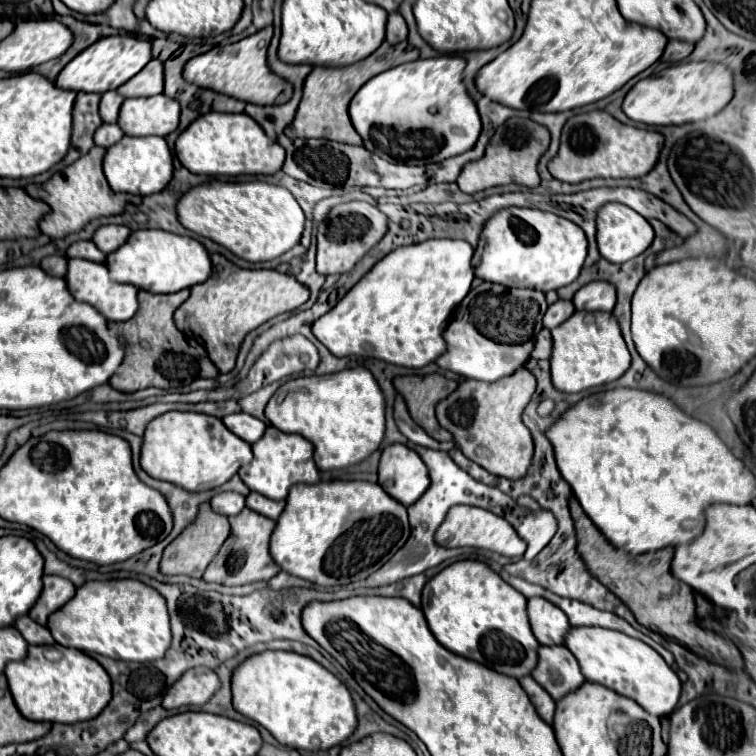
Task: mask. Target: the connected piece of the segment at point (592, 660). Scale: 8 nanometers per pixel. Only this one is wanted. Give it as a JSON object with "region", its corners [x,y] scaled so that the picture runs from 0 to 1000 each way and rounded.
{"region":[[[776,828],[776,831],[755,831],[745,852],[755,860],[755,865],[763,868],[774,899],[798,905],[813,913],[816,918],[840,926],[848,937],[853,937],[864,947],[880,947],[893,939],[901,918],[901,899],[882,881],[882,876],[853,849],[816,833]]]}

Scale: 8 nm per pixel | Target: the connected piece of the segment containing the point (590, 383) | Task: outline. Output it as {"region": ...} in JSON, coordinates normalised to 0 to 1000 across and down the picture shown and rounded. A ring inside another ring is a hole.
{"region":[[[761,413],[739,434],[731,434],[729,442],[729,500],[731,511],[747,521],[811,505],[824,497],[835,481],[832,463],[821,444],[819,429],[808,413]]]}

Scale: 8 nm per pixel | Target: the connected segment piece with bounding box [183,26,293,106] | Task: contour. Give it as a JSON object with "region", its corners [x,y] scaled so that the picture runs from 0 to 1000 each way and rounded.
{"region":[[[353,34],[353,37],[343,40],[340,45],[327,48],[321,53],[311,56],[311,58],[284,61],[282,66],[253,77],[245,85],[242,101],[253,111],[300,124],[300,127],[321,132],[321,135],[348,138],[348,140],[353,140],[353,138],[377,138],[388,127],[388,114],[380,106],[361,98],[353,87],[353,63],[356,63],[358,50],[361,50],[361,37]]]}

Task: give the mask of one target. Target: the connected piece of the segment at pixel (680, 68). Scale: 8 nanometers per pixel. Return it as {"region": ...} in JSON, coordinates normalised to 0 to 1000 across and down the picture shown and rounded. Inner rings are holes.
{"region":[[[909,82],[888,87],[874,101],[861,101],[837,114],[827,127],[824,148],[851,164],[903,164],[925,161],[951,151],[970,130],[970,98],[946,82]]]}

